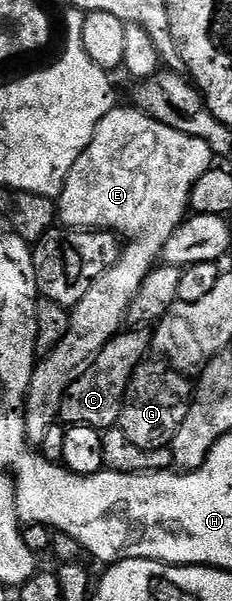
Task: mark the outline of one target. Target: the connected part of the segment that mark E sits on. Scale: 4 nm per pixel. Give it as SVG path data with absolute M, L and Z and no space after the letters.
M118 105L107 112L107 116L103 116L103 120L95 128L91 144L87 144L79 160L75 160L65 187L61 190L59 222L62 227L71 230L108 230L125 243L121 259L110 270L103 272L103 276L99 276L87 296L83 296L83 300L72 307L69 316L71 328L67 328L67 336L63 336L59 348L44 355L34 365L29 394L25 398L25 427L29 441L33 444L39 444L43 440L47 428L58 425L63 396L69 385L93 363L99 351L115 335L121 333L129 316L131 302L135 300L135 292L139 292L145 277L158 265L159 259L164 255L167 240L171 240L171 236L190 213L191 188L199 180L199 176L210 170L215 162L213 149L203 140L175 132L175 128L167 128L167 124L155 120L151 115L126 106Z

